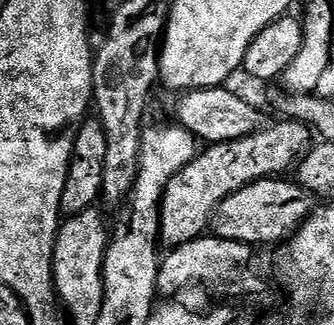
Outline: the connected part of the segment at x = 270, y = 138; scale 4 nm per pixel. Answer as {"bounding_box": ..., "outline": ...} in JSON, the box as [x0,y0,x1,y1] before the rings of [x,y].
{"bounding_box":[160,118,314,248],"outline":[[[289,118],[280,122],[240,140],[205,146],[169,181],[160,200],[160,238],[165,244],[168,242],[169,248],[201,238],[209,230],[212,214],[226,197],[259,179],[283,176],[288,173],[284,171],[291,167],[293,170],[298,160],[308,154],[314,143],[308,124]]]}

